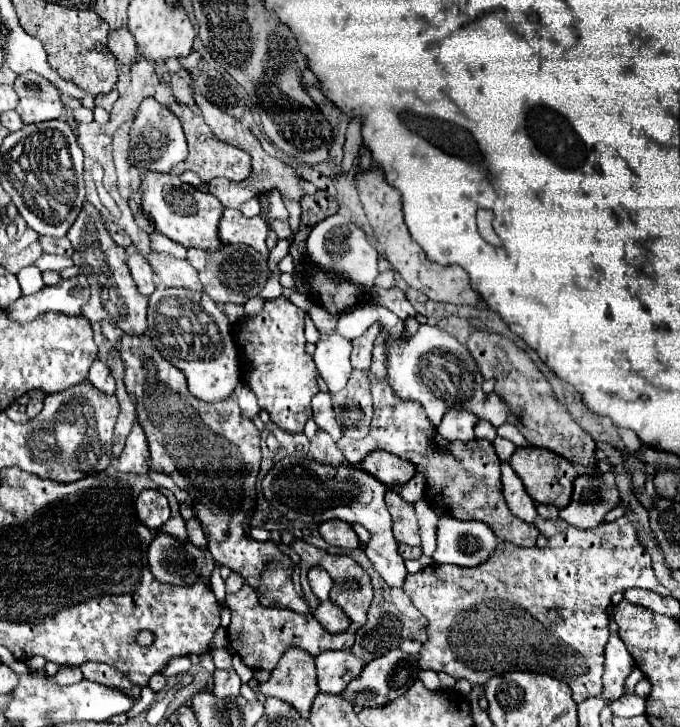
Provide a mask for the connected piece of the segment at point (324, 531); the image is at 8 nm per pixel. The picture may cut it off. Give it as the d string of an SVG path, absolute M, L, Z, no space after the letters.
M327 520L327 522L323 522L319 526L319 534L331 546L339 546L339 548L359 548L357 534L353 532L351 524L343 522L343 520Z

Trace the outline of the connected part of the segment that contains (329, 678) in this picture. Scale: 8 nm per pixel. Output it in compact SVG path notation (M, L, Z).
M323 652L315 658L317 684L323 694L341 694L345 686L355 678L363 662L351 652Z

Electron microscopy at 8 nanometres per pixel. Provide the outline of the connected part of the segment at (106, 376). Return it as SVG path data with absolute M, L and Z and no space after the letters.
M95 360L95 362L93 362L87 380L89 380L89 384L95 386L99 392L105 392L105 394L113 394L113 392L115 392L115 380L113 380L109 368L107 368L105 364L101 364L101 360Z

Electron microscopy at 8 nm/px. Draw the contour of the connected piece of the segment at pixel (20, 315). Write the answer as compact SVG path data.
M85 274L61 280L55 286L43 286L31 296L21 296L7 306L7 316L19 324L33 322L47 312L61 312L67 316L81 316L83 304L89 300L89 284Z

